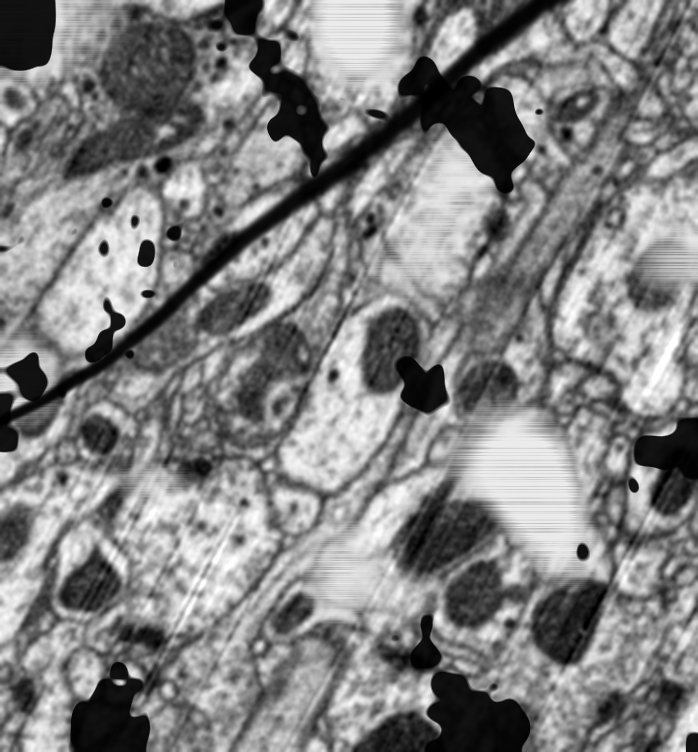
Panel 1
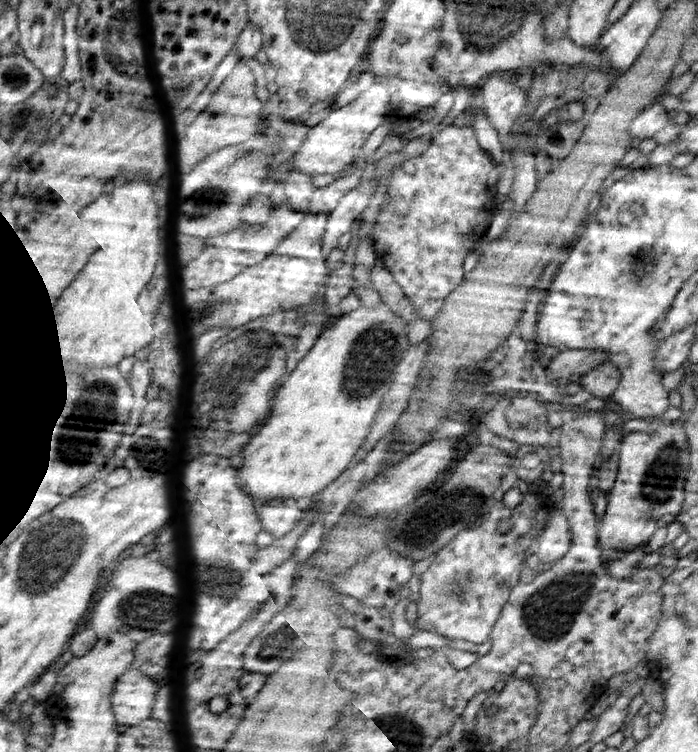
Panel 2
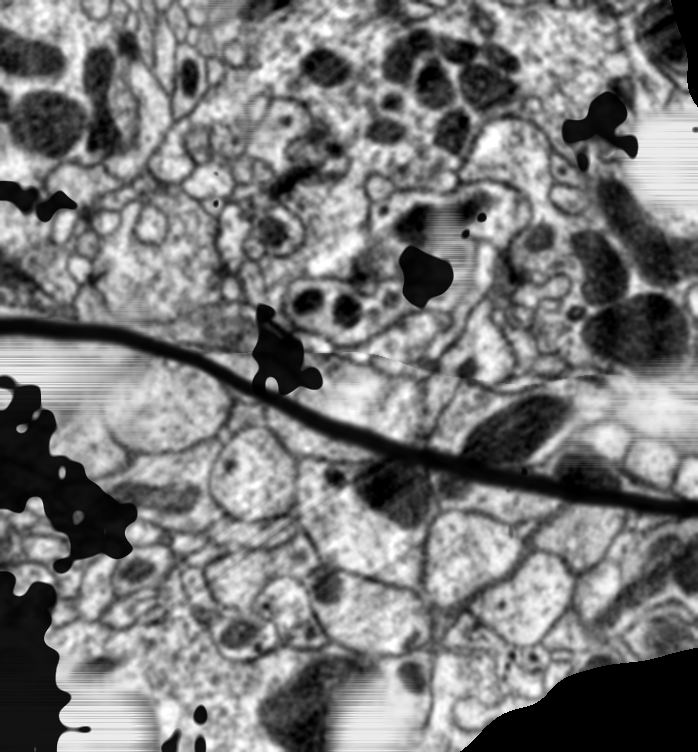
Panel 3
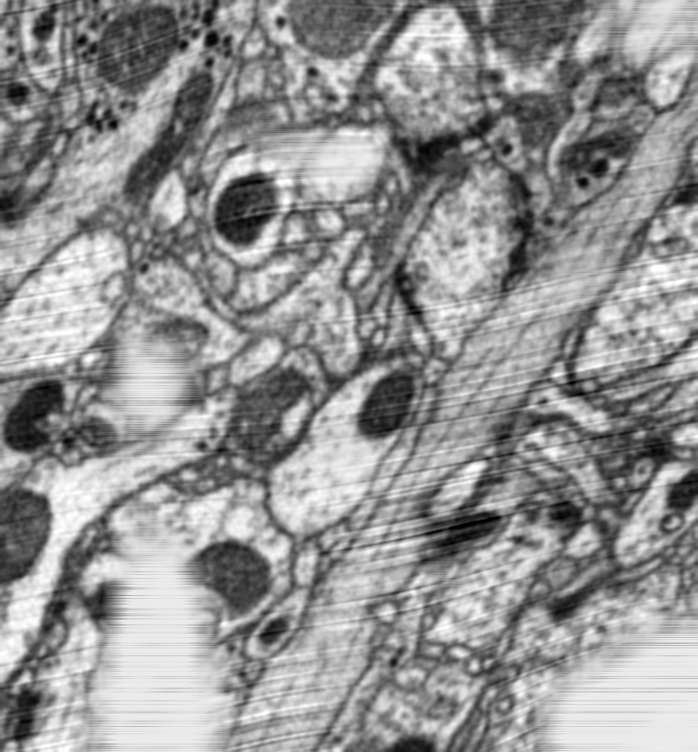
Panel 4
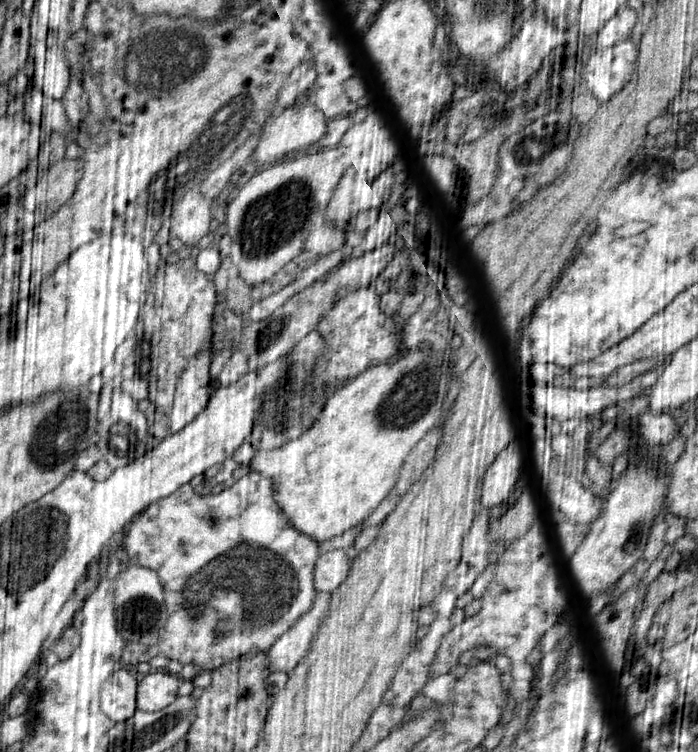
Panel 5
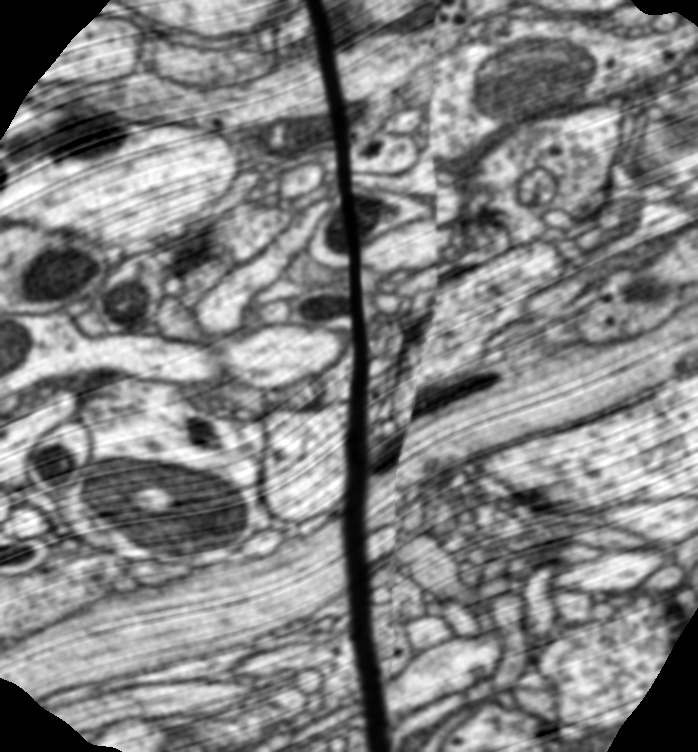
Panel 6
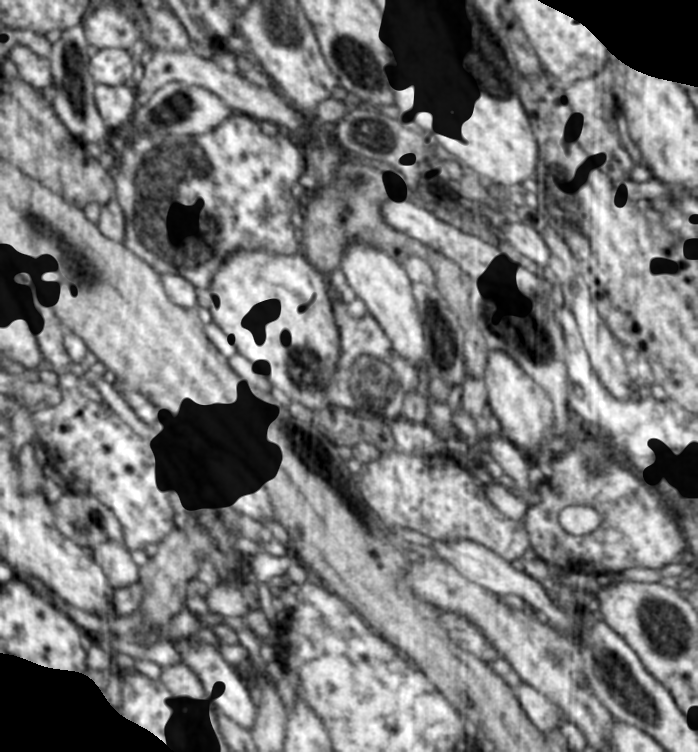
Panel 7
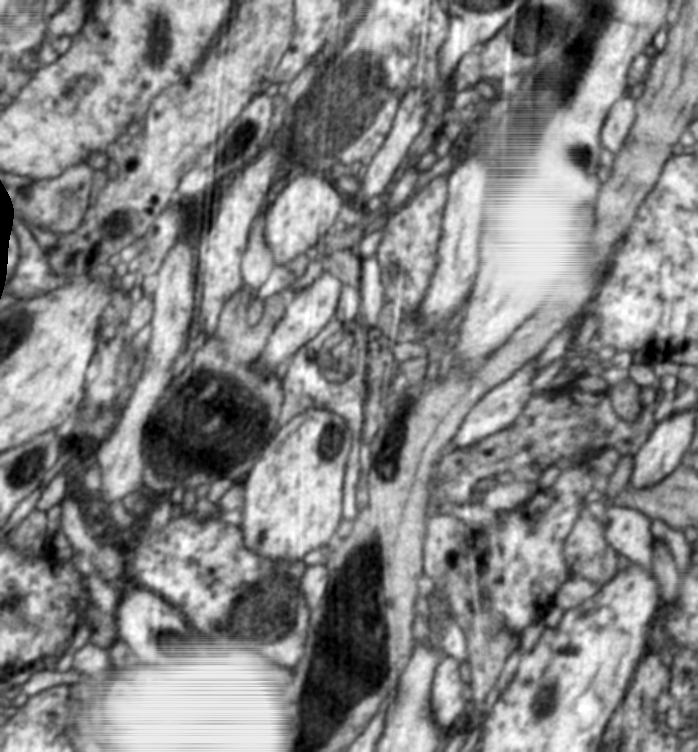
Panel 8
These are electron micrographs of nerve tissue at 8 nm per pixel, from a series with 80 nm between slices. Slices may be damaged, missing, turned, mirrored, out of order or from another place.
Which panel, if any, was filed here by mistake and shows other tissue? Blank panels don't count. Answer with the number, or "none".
3

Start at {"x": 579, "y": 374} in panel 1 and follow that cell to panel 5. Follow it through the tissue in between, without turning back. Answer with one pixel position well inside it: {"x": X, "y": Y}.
{"x": 662, "y": 335}

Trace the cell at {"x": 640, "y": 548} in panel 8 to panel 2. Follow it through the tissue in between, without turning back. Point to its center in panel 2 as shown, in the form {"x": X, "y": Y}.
{"x": 555, "y": 541}

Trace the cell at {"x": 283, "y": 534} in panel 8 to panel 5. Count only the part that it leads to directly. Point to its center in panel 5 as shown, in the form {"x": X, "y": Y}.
{"x": 329, "y": 480}

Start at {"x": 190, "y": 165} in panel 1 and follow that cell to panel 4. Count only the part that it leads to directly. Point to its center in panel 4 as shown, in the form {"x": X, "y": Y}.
{"x": 168, "y": 207}

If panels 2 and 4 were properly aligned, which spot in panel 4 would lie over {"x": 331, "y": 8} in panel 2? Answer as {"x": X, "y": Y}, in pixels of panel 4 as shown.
{"x": 342, "y": 10}

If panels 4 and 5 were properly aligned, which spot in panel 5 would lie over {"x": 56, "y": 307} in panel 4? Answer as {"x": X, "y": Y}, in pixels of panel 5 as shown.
{"x": 85, "y": 302}

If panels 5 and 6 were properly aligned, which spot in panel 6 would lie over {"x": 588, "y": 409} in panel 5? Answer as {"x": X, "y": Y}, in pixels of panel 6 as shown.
{"x": 505, "y": 538}

